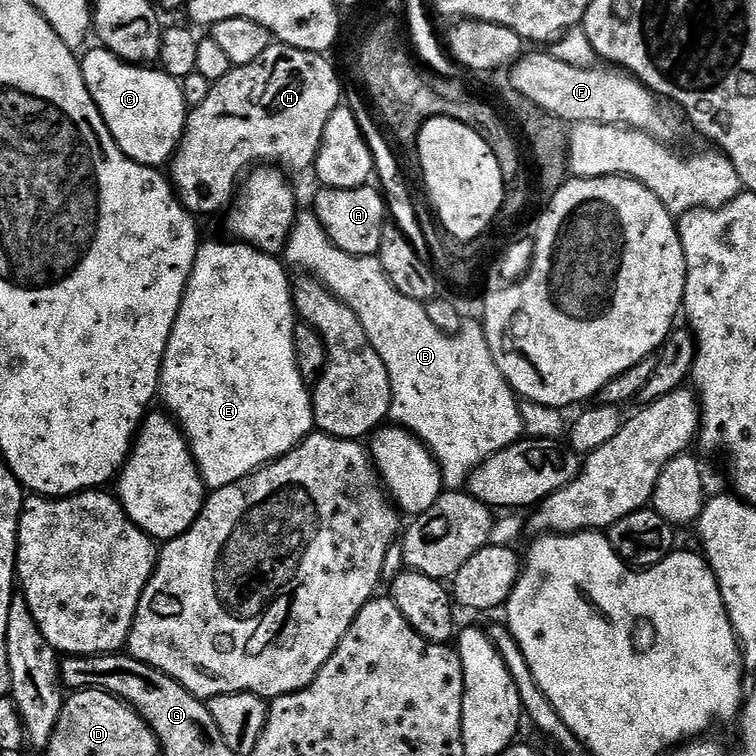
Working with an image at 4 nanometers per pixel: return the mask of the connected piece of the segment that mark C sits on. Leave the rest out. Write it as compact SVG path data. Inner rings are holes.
M95 47L83 53L80 69L86 90L90 90L90 98L94 98L114 142L131 160L147 168L167 165L184 136L190 111L183 98L181 81L159 67L128 64L109 48Z

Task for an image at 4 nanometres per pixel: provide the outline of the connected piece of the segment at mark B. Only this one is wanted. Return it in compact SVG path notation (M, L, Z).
M297 211L296 224L282 256L289 265L297 264L304 268L300 270L307 275L316 277L339 300L344 300L346 306L354 310L354 314L358 314L358 322L362 322L366 338L370 338L374 350L378 350L378 358L382 358L386 366L386 374L390 374L392 405L388 414L391 423L407 428L424 443L438 462L445 489L463 489L467 485L469 474L481 462L525 435L523 420L519 414L521 401L509 386L502 370L498 370L494 354L490 354L490 346L484 337L483 327L465 326L457 336L442 334L442 330L438 330L438 326L430 322L421 301L406 298L406 294L393 286L377 257L351 256L346 254L346 250L338 250L338 246L330 242L326 230L322 230L322 222L318 222L315 211Z

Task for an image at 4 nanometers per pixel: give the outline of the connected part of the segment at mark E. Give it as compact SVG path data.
M205 239L196 250L196 261L184 291L182 306L178 310L178 318L174 318L174 326L170 330L170 342L166 342L166 354L160 367L160 387L158 389L159 399L161 401L164 399L163 407L183 430L184 437L188 440L188 449L196 459L200 476L204 479L205 485L212 490L230 486L234 482L246 478L251 472L273 464L278 458L290 454L290 450L298 447L314 431L312 394L309 385L304 383L302 374L298 374L298 362L294 358L294 330L298 317L296 305L292 303L293 281L288 280L287 270L289 271L289 269L273 253L264 252L249 244L241 244L239 240L223 239Z

